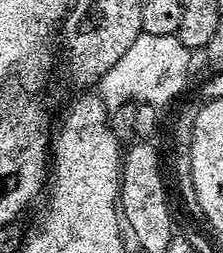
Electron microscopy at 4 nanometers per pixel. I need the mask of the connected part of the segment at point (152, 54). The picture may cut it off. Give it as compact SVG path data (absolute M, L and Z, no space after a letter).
M142 32L132 47L97 83L97 92L109 110L127 102L166 107L185 88L191 70L192 51L181 44L178 35L152 36Z

